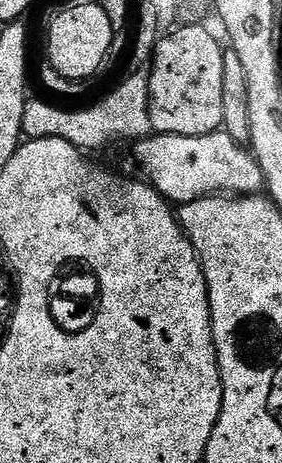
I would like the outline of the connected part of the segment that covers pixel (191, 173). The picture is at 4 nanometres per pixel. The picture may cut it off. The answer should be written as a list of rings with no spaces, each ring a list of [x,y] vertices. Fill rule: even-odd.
[[[223,130],[202,136],[162,132],[136,141],[132,148],[138,166],[145,171],[144,179],[173,206],[218,194],[251,196],[265,188],[265,175],[256,156]]]

